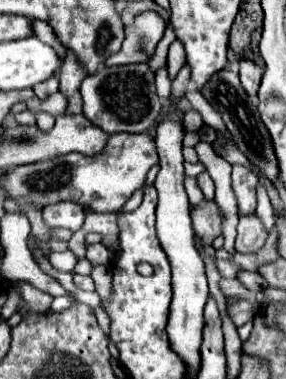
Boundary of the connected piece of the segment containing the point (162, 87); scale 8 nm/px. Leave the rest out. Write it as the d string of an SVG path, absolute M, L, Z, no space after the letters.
M162 66L156 70L156 90L162 100L168 100L172 94L172 80L168 76L168 66Z

